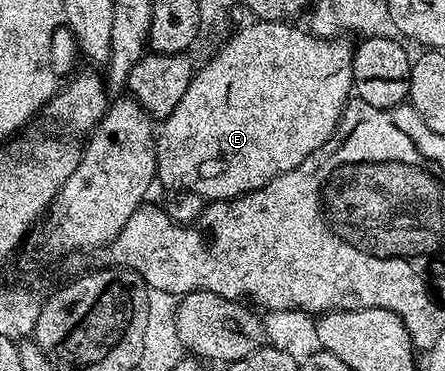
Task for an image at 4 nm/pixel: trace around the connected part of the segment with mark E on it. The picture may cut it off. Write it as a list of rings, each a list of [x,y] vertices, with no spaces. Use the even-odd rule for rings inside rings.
[[[250,20],[243,30],[238,30],[203,66],[199,65],[194,72],[194,78],[188,84],[188,92],[184,92],[180,104],[161,123],[160,129],[156,134],[158,144],[158,173],[156,175],[159,183],[163,182],[170,190],[174,192],[185,192],[200,196],[207,203],[229,202],[232,198],[239,198],[241,194],[247,194],[253,190],[258,190],[262,186],[268,185],[276,176],[284,172],[292,172],[316,148],[325,144],[336,132],[338,122],[342,119],[342,109],[346,107],[348,99],[351,97],[354,89],[354,54],[355,47],[342,39],[342,36],[332,38],[317,38],[311,34],[309,29],[296,26],[289,21],[266,22],[259,20]]]

